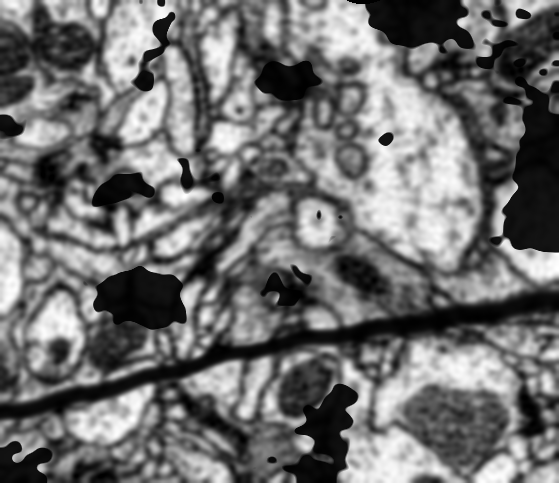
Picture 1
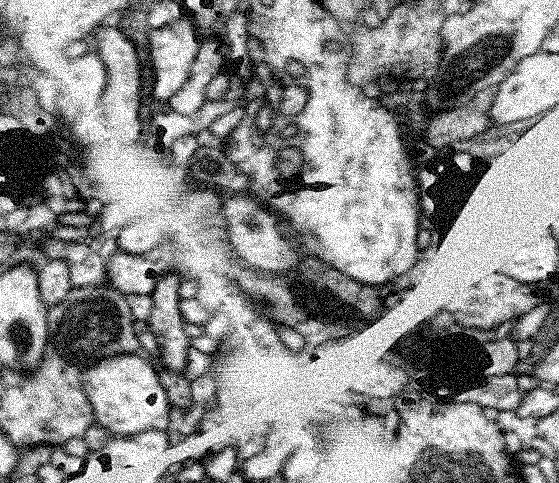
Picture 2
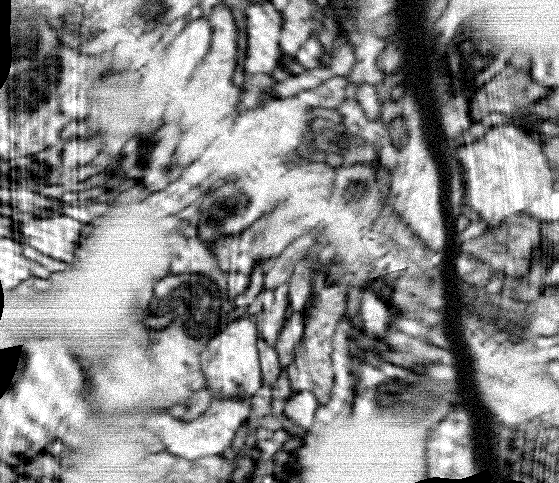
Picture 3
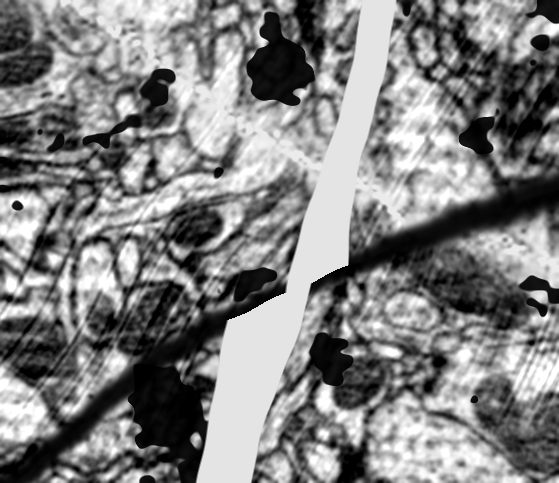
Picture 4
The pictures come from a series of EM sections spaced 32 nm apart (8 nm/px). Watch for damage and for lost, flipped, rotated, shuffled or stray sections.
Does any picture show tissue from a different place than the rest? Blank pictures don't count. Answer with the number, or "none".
none

